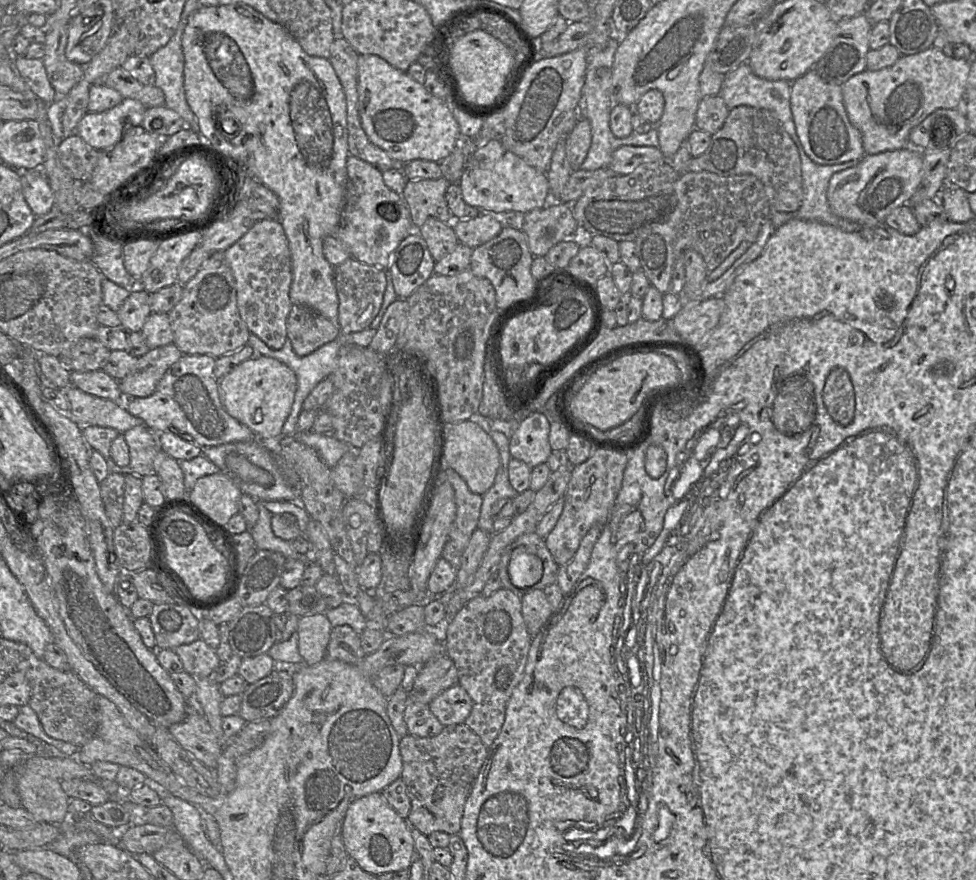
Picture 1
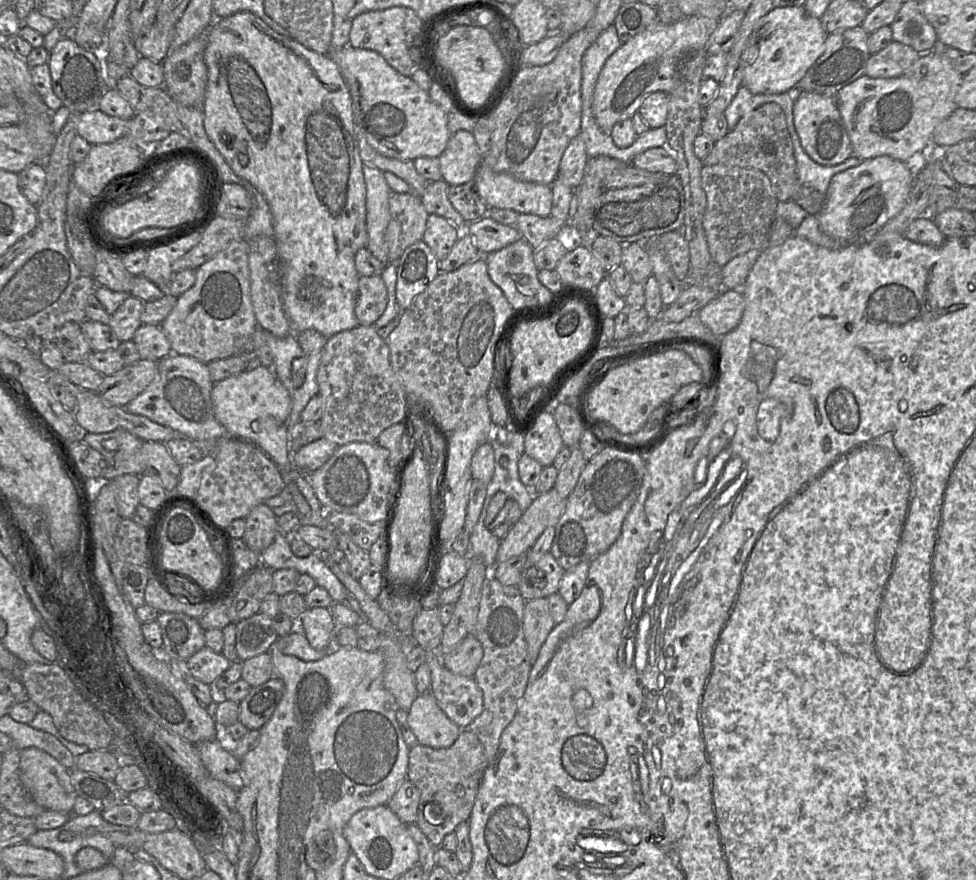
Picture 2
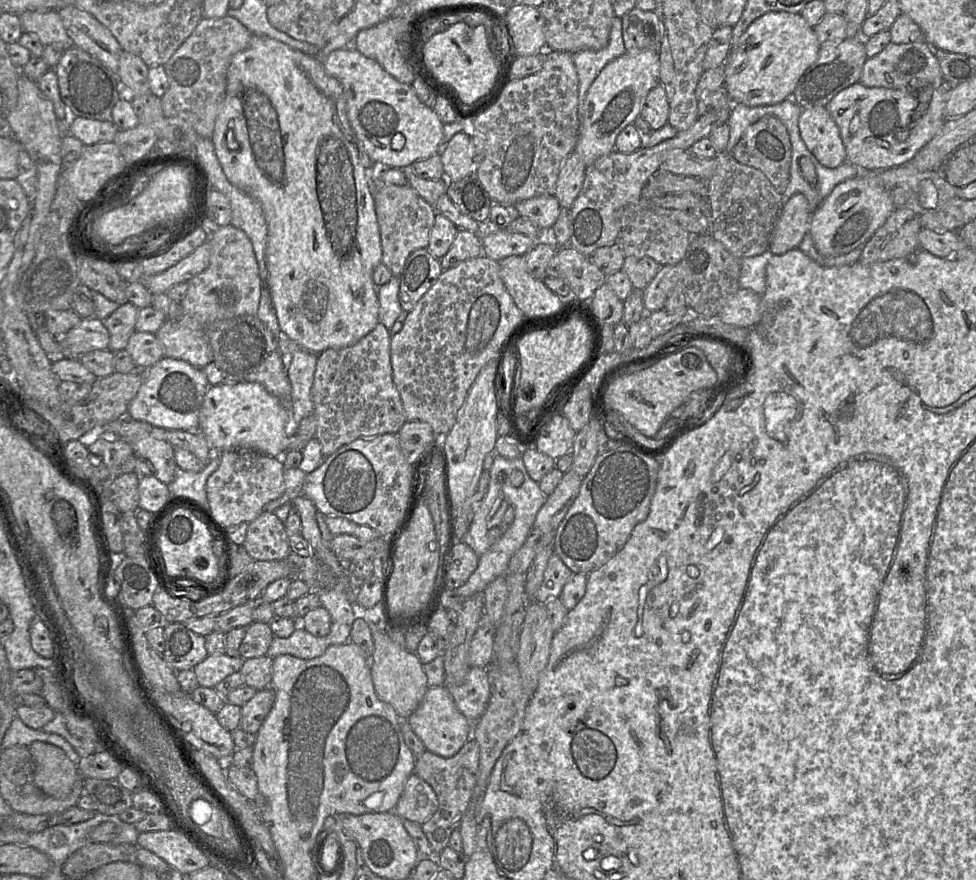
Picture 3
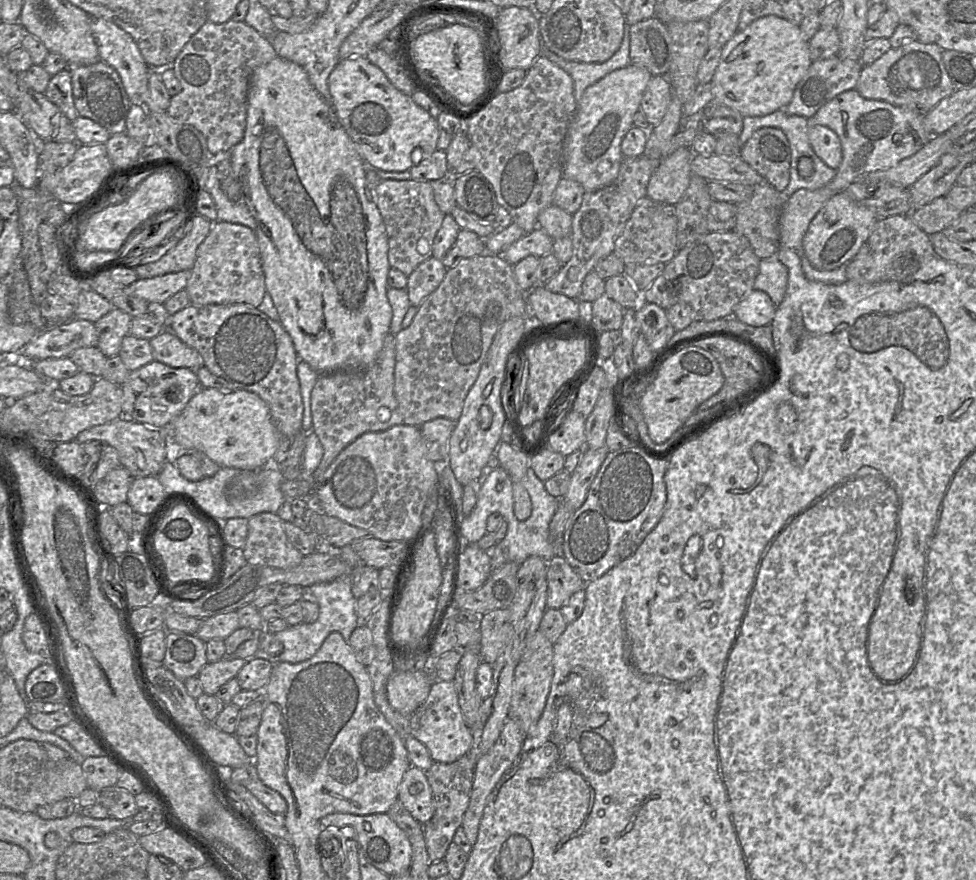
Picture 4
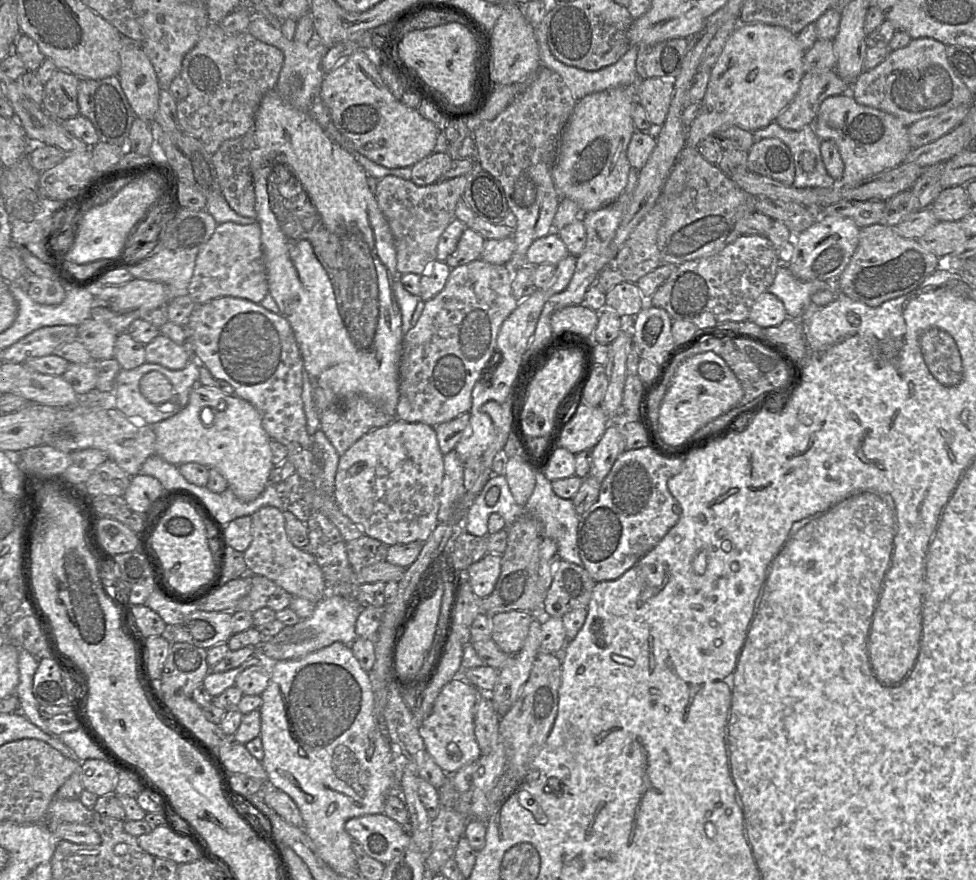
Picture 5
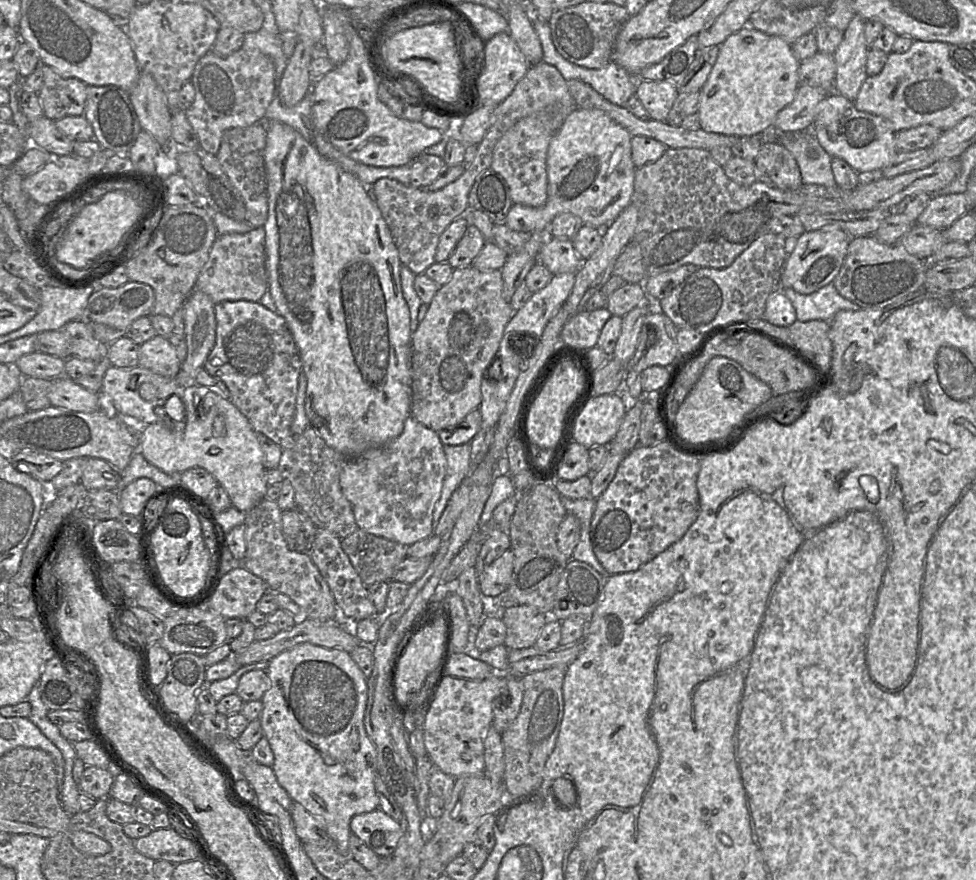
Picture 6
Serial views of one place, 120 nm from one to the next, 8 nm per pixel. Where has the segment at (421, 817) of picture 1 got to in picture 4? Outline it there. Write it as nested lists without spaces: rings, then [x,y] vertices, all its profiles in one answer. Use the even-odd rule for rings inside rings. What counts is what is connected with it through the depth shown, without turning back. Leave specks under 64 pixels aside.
[[[465,754],[452,763],[433,762],[425,772],[433,793],[435,813],[430,821],[423,825],[423,835],[430,862],[443,860],[456,830],[462,826],[472,791],[476,762]]]

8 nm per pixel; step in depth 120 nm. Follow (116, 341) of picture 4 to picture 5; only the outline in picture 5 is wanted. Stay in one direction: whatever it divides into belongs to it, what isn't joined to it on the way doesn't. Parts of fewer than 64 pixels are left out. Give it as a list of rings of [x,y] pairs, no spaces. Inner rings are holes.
[[[91,317],[78,325],[78,341],[85,346],[94,361],[114,357],[117,336],[117,332],[107,324]]]

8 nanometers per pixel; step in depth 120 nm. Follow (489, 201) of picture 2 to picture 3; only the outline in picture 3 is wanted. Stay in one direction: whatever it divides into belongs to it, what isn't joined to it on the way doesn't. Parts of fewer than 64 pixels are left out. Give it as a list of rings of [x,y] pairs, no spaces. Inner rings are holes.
[[[546,194],[518,202],[512,210],[516,215],[528,218],[541,230],[547,231],[556,222],[561,207],[554,195]]]

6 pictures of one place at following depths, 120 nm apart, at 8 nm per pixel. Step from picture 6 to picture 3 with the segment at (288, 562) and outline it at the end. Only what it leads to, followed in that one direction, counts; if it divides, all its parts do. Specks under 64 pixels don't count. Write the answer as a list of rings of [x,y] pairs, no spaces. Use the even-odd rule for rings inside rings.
[[[269,511],[248,523],[243,546],[254,561],[284,561],[291,553],[283,522]]]

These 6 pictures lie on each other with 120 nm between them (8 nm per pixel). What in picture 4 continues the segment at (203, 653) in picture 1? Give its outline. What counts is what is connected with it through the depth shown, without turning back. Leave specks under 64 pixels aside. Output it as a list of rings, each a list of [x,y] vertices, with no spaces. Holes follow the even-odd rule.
[[[224,657],[214,663],[208,662],[197,676],[204,693],[215,695],[220,686],[237,676],[248,660]]]

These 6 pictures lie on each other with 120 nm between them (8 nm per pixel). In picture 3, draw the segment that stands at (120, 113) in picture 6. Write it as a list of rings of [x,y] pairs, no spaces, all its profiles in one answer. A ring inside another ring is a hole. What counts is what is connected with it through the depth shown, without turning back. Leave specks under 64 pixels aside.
[[[76,46],[64,50],[54,70],[58,77],[61,99],[72,114],[100,121],[112,121],[112,110],[120,99],[119,94],[122,89],[117,75]]]

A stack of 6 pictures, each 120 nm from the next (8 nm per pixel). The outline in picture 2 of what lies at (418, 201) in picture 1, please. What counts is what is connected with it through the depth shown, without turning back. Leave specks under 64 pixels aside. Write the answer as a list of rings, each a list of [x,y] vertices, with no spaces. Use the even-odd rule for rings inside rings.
[[[443,179],[430,181],[420,196],[420,200],[429,214],[444,217],[457,228],[466,230],[468,223],[451,204],[448,197],[448,187],[449,184]]]

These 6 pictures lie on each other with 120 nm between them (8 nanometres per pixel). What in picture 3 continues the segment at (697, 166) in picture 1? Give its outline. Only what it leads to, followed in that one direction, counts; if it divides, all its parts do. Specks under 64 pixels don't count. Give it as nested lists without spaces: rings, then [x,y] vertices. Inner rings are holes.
[[[765,115],[749,125],[730,154],[737,162],[760,170],[778,193],[784,193],[790,179],[792,150],[787,129],[778,118]]]

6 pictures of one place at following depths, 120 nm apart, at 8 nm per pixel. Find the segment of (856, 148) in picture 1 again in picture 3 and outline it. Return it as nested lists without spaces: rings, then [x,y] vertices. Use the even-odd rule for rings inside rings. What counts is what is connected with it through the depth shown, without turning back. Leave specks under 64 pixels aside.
[[[825,106],[802,109],[798,126],[808,150],[827,168],[836,168],[847,159],[840,130]]]

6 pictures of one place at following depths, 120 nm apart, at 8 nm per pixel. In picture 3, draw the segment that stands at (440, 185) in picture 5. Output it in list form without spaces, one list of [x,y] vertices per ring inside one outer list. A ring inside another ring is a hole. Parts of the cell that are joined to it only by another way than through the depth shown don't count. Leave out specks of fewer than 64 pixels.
[[[381,184],[374,192],[375,211],[379,224],[382,260],[399,277],[408,256],[417,249],[427,248],[436,209],[410,185]]]

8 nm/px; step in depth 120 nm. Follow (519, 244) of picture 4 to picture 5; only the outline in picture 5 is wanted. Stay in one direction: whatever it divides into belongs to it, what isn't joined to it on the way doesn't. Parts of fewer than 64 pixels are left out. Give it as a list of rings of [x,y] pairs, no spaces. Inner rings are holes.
[[[552,230],[549,234],[533,241],[526,252],[525,262],[527,265],[549,263],[556,266],[568,254],[569,252],[557,231]]]

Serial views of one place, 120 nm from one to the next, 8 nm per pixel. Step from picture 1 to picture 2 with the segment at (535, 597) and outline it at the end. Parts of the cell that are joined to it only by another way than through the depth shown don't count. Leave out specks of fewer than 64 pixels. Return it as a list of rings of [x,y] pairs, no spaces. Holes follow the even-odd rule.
[[[537,598],[526,602],[524,636],[531,665],[536,662],[542,645],[555,625],[547,598]]]

